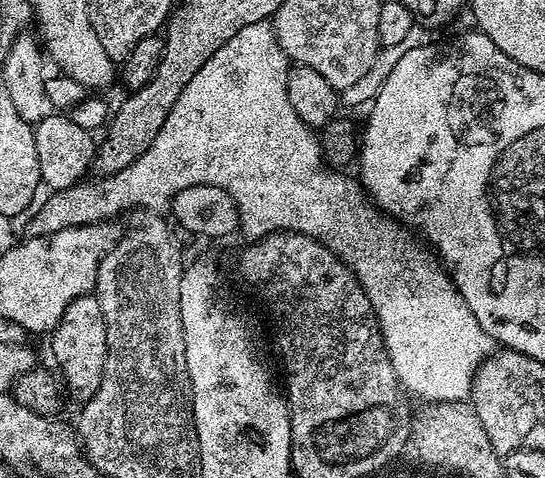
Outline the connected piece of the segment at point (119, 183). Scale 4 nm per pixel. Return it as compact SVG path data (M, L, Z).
M261 21L244 27L235 40L222 46L217 63L196 71L196 75L188 79L164 127L160 127L156 139L152 139L150 146L133 163L98 179L102 181L83 179L67 189L53 190L50 198L33 210L29 232L35 237L49 237L68 227L95 225L114 219L117 213L132 205L143 205L143 210L162 215L171 208L175 195L188 187L220 187L232 195L238 208L241 232L246 232L250 239L273 233L303 233L324 243L324 247L333 251L354 272L377 315L392 367L409 394L434 401L430 403L465 402L470 396L474 374L495 352L495 341L480 323L476 323L472 307L464 303L437 256L421 240L413 241L411 230L401 221L381 212L353 176L345 177L345 172L335 171L323 161L315 130L306 125L304 119L296 115L292 103L288 103L291 64L276 39L273 24Z

